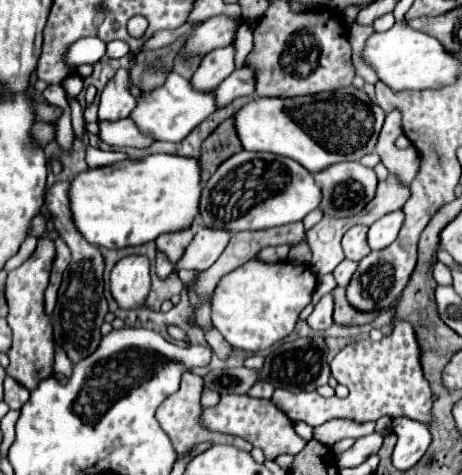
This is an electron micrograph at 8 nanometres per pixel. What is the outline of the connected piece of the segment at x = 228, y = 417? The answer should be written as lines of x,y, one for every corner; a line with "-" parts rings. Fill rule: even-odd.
220,395
220,401
214,407
202,407
200,415
202,425
208,431
216,433
226,433
226,435
238,435
246,441
250,441
254,447
260,447
266,455
266,459
276,459
282,453
296,455
302,451
306,441
296,435
294,431
294,421
286,417
270,399
252,399
248,395

